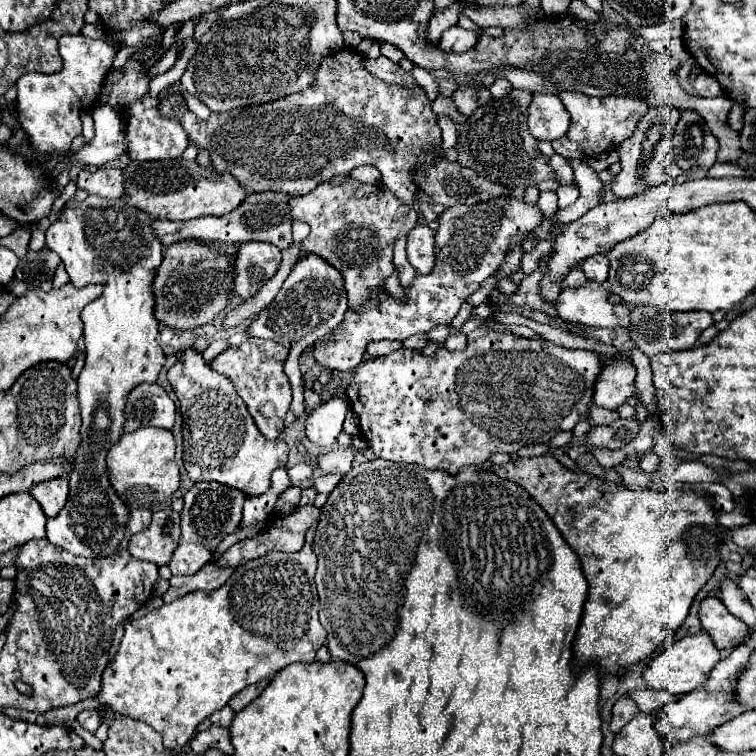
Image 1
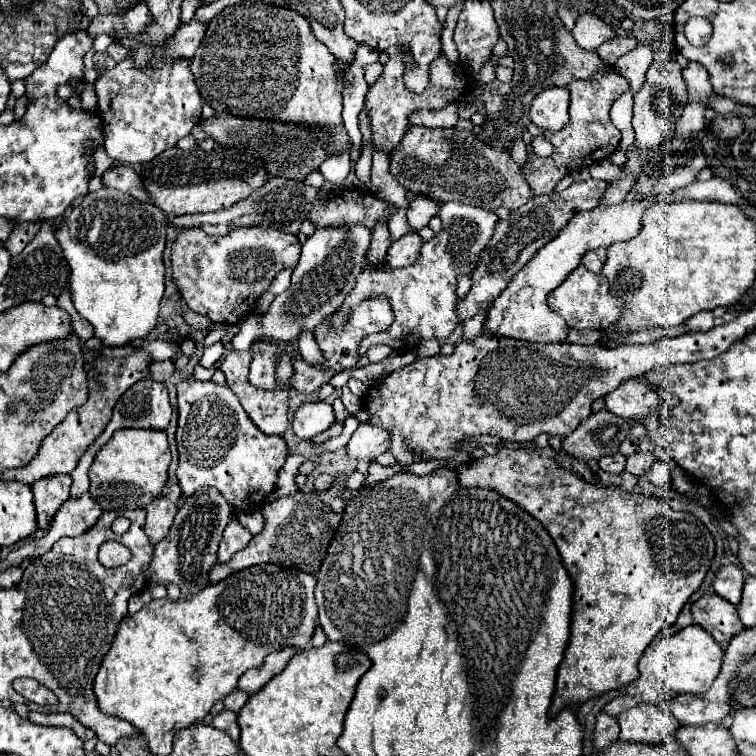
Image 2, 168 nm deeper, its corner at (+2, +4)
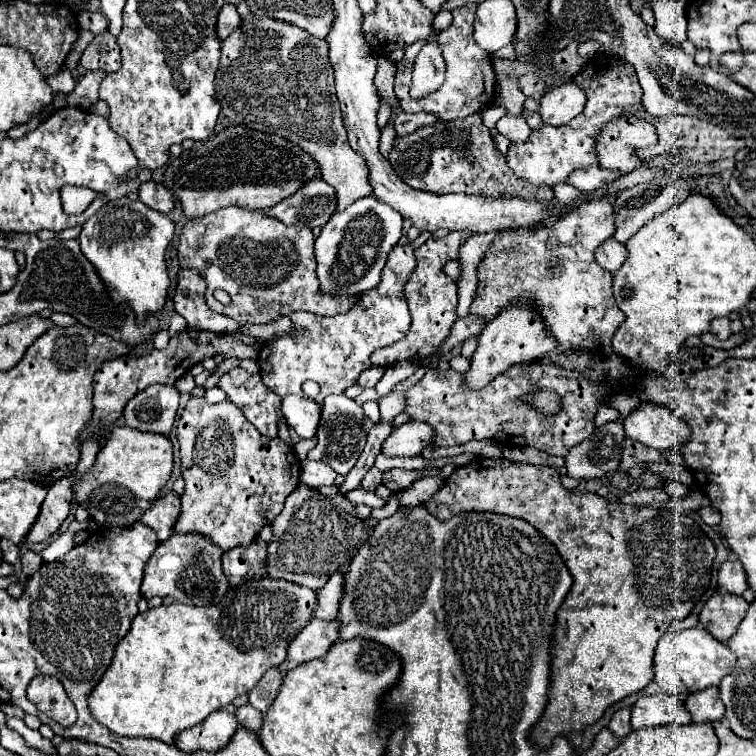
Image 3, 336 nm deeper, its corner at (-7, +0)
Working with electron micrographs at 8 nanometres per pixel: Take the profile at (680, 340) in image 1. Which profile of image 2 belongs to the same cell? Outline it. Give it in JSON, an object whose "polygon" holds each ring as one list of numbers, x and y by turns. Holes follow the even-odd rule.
{"polygon":[[700,311,694,317,690,317,684,325,690,331,710,331,714,327,714,315,712,315,712,311]]}

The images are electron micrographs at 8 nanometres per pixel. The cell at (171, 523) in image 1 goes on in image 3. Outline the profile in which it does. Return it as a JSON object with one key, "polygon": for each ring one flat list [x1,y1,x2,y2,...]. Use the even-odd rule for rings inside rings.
{"polygon":[[167,491,153,501,151,509,147,509,143,517,139,517,139,523,155,529,159,541,167,541,173,535,173,525,179,517,179,511,181,511,179,495,175,491]]}

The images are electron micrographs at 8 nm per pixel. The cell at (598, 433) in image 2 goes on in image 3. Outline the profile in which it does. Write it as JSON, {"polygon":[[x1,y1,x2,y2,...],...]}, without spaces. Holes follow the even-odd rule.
{"polygon":[[621,421,597,427,591,437,569,449,565,455,567,475,571,479,597,479,615,471,621,461,625,431]]}

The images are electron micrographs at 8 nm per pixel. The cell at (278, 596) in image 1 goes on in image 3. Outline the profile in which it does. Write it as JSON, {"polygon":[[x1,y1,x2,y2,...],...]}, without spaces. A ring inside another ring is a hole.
{"polygon":[[267,577,229,587,223,601,217,605,193,607,171,603,137,613,129,633,119,641,109,669,87,697,91,715,121,737,147,737,171,745,183,729,195,727,209,713,231,705,235,697,249,693,267,669,281,665,283,651,287,651,287,645,309,623,315,607,315,591]]}

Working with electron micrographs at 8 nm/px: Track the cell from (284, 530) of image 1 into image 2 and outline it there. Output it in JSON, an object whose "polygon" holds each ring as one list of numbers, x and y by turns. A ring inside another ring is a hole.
{"polygon":[[232,519,228,523,228,527,224,529,224,537,220,541,220,549,218,549,218,561,228,561,236,551,244,549,244,545,250,541,250,533,236,521]]}

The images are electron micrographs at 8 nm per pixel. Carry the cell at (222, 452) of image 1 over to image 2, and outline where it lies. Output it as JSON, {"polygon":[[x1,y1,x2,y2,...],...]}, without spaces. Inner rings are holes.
{"polygon":[[192,375,188,379,182,379,178,385,178,431,176,431,176,443,178,443,178,455,180,465,176,469,176,477,182,487,182,497,192,495,204,485,216,487,230,505,234,505,236,511,258,511,262,509,262,501,272,493,276,483,276,471,284,465,288,457,288,447,284,437,280,435,264,435,246,415,244,407,240,405,238,397,232,393,228,385,220,385,214,381,198,381]]}

